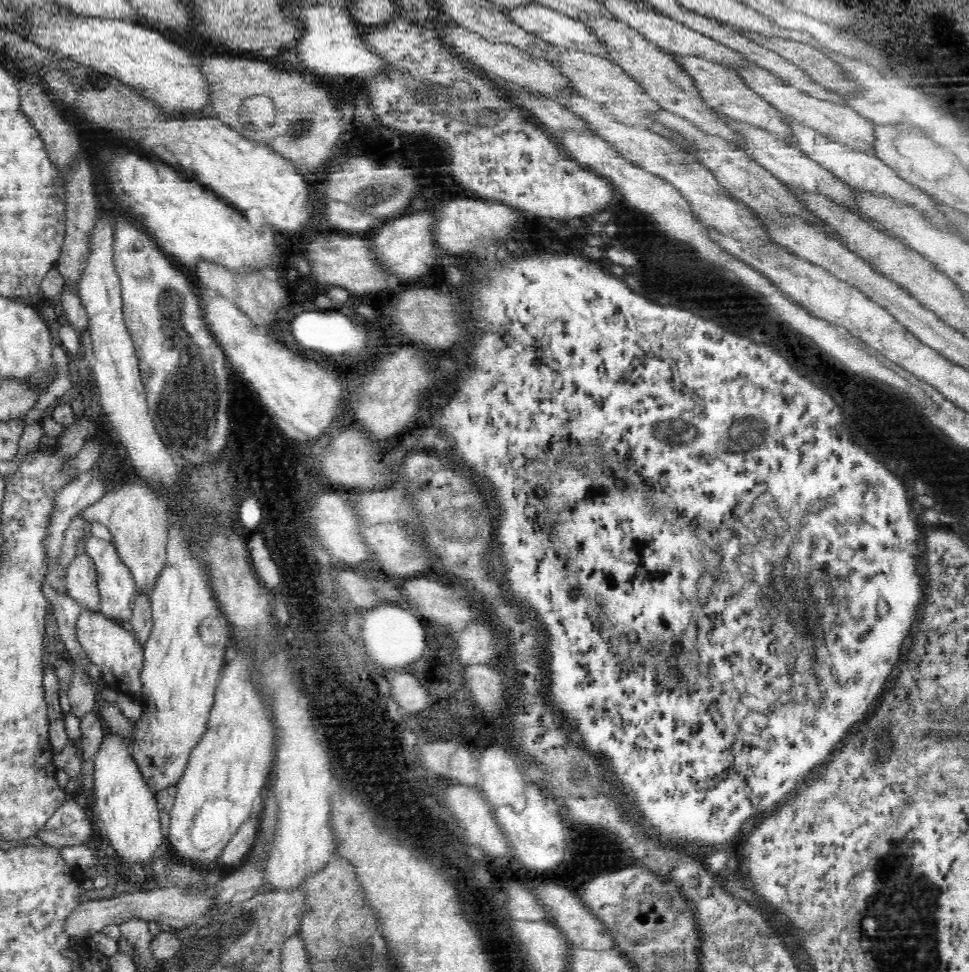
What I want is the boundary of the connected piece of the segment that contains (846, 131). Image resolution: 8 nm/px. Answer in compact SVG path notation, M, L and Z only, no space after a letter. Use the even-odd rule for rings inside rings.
M754 66L752 69L736 69L736 71L742 75L742 79L748 83L748 86L752 87L754 91L758 91L758 94L762 95L767 102L780 110L783 115L789 116L794 122L825 136L830 142L850 146L868 156L878 156L875 122L863 117L852 107L840 106L813 98L793 86L788 86L775 74L758 66Z

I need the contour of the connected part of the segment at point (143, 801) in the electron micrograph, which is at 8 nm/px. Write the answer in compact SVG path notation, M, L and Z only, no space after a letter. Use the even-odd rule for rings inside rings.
M108 731L104 733L94 762L94 792L97 814L102 820L104 834L120 858L128 864L143 866L165 844L160 829L160 816L154 789L146 783L144 773L132 755L126 738Z

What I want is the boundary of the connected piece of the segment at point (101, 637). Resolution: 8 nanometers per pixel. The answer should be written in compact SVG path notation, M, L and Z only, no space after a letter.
M82 607L76 622L76 636L90 662L96 665L101 673L102 683L116 693L129 695L140 701L143 692L141 675L145 662L145 645L134 637L134 633L124 630L115 620L106 618L102 613Z

